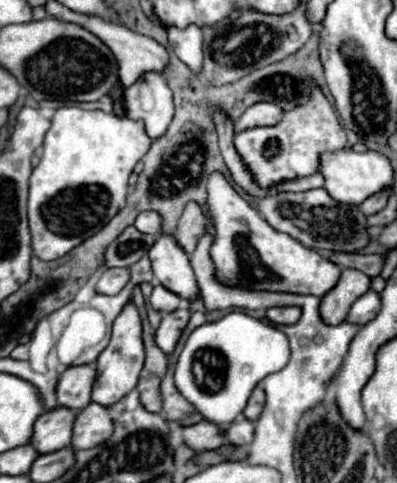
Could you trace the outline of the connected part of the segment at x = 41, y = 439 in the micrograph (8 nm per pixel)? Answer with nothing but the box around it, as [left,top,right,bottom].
[32,407,76,453]

